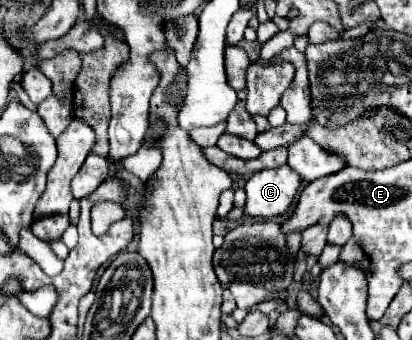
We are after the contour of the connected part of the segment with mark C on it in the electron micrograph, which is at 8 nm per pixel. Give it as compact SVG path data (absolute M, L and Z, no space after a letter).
M289 166L275 170L261 170L253 174L247 184L247 204L245 212L253 218L273 218L283 216L297 196L301 186L301 176Z

